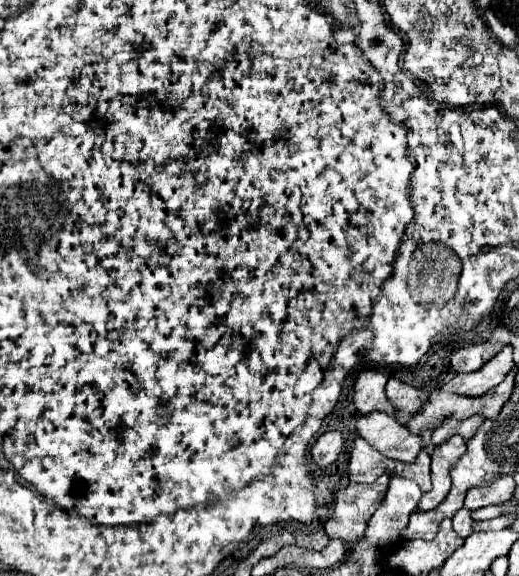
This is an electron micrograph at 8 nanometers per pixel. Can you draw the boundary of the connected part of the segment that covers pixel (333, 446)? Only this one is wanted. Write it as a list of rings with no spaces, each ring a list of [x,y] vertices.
[[[327,431],[311,447],[311,457],[313,457],[315,465],[319,465],[321,469],[325,469],[327,465],[331,465],[331,463],[337,461],[341,449],[343,449],[343,437],[341,437],[341,433],[339,431]]]

